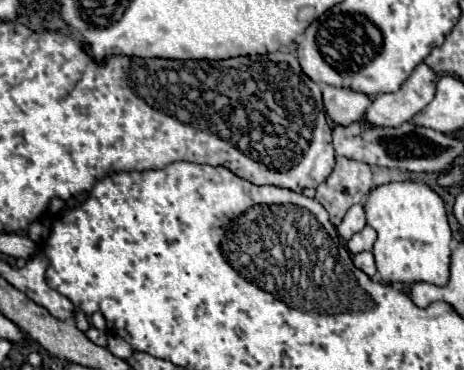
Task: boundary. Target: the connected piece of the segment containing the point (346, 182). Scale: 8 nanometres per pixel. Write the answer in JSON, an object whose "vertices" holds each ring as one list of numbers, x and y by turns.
{"vertices":[[336,157,336,167,330,177,316,187,316,201,324,205,330,215,332,225,340,225,346,211,364,201,364,195,372,189,372,171,370,165]]}

